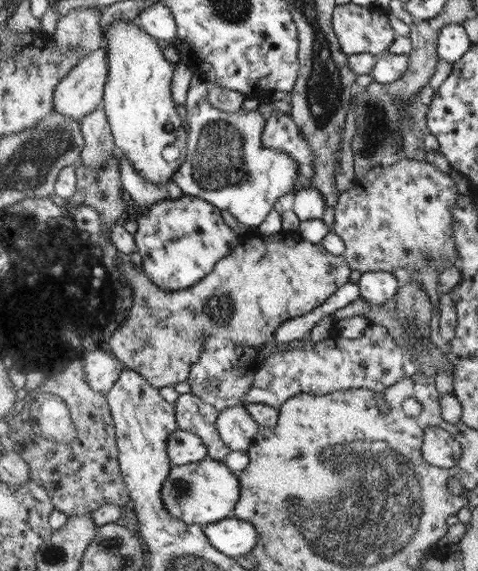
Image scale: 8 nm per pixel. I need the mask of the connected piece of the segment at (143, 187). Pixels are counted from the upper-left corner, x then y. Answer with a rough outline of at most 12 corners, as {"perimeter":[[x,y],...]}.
{"perimeter":[[117,155],[122,188],[137,214],[155,202],[182,196],[181,188],[143,179],[133,164]]}

